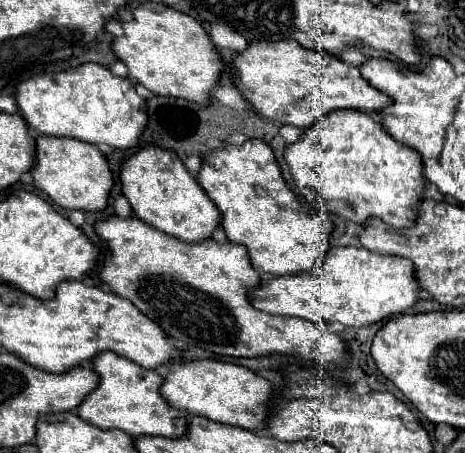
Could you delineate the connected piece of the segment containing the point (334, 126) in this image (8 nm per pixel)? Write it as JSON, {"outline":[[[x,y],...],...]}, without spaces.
{"outline":[[[352,109],[332,111],[328,117],[306,129],[298,143],[288,145],[286,161],[294,177],[296,193],[318,209],[336,213],[338,217],[352,221],[356,225],[364,225],[372,217],[382,219],[384,223],[398,229],[412,227],[416,223],[418,205],[424,199],[426,189],[422,157],[416,149],[404,147],[402,143],[392,139],[390,133],[382,127],[382,123],[364,111]]]}

